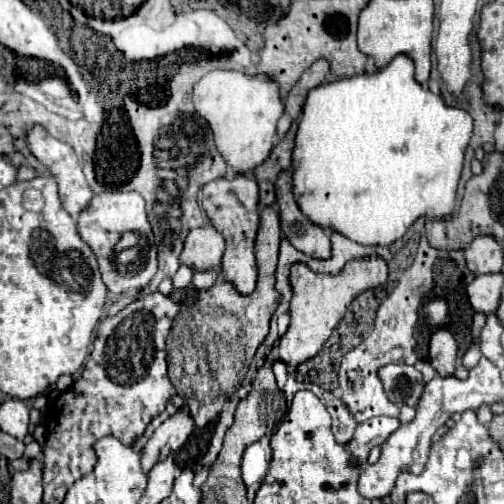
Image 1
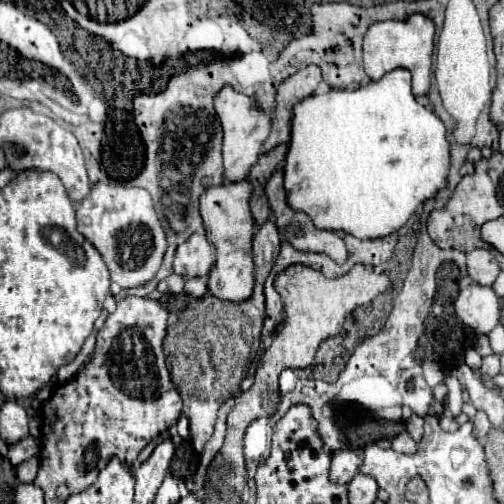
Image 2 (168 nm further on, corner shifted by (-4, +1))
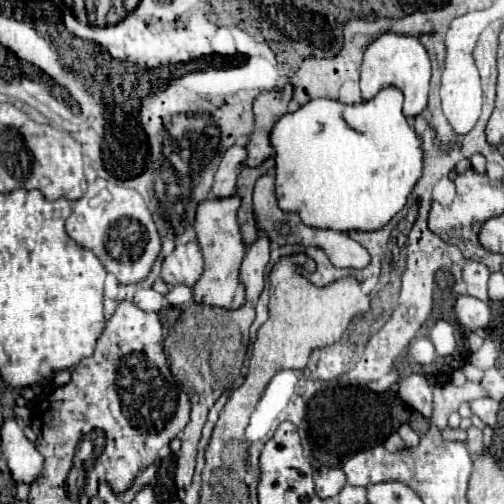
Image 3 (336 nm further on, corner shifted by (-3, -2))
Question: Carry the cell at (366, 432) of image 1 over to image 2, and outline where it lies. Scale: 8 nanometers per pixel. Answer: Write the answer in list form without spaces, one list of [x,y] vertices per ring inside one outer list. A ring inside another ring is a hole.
[[[344,448],[334,452],[332,456],[332,468],[330,468],[330,480],[336,484],[346,484],[350,482],[356,472],[360,470],[362,464],[362,454],[352,448]]]

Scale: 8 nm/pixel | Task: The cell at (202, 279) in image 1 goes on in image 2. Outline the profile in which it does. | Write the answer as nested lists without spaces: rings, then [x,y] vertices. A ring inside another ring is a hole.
[[[188,278],[186,280],[186,294],[190,294],[190,296],[194,296],[194,298],[202,298],[206,292],[208,292],[208,282],[206,282],[206,278]]]

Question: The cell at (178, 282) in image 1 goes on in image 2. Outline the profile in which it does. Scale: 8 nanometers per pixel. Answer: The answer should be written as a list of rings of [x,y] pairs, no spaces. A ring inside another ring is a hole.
[[[170,274],[166,280],[162,280],[162,282],[158,284],[158,290],[164,292],[164,294],[180,294],[180,292],[184,290],[184,284],[186,284],[184,276],[180,276],[180,274]]]

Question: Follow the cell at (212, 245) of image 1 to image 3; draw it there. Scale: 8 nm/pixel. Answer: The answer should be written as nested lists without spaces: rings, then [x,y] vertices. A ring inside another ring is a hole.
[[[195,241],[177,245],[171,255],[165,257],[161,267],[161,279],[175,287],[175,285],[187,285],[193,287],[203,273],[203,255]]]

